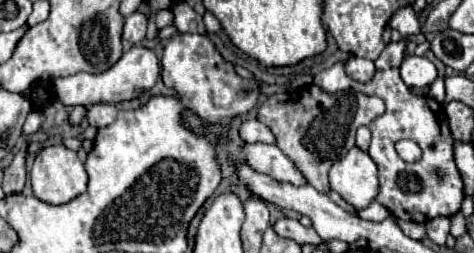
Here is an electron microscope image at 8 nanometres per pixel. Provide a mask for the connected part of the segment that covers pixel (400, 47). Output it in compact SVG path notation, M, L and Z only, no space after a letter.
M400 39L396 43L388 43L386 49L380 53L376 59L376 69L390 69L390 67L400 67L404 53L406 53L406 39Z

